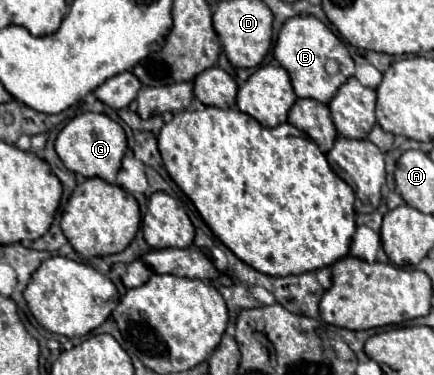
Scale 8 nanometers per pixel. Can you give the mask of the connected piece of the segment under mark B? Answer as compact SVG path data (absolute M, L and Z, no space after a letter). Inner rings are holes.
M300 16L300 18L290 18L276 40L274 46L274 56L286 68L286 72L292 78L292 86L298 98L312 98L318 102L328 104L338 88L354 76L354 60L344 42L338 40L338 36L322 24L318 18L312 16ZM326 60L336 60L340 64L340 70L336 74L326 72Z

